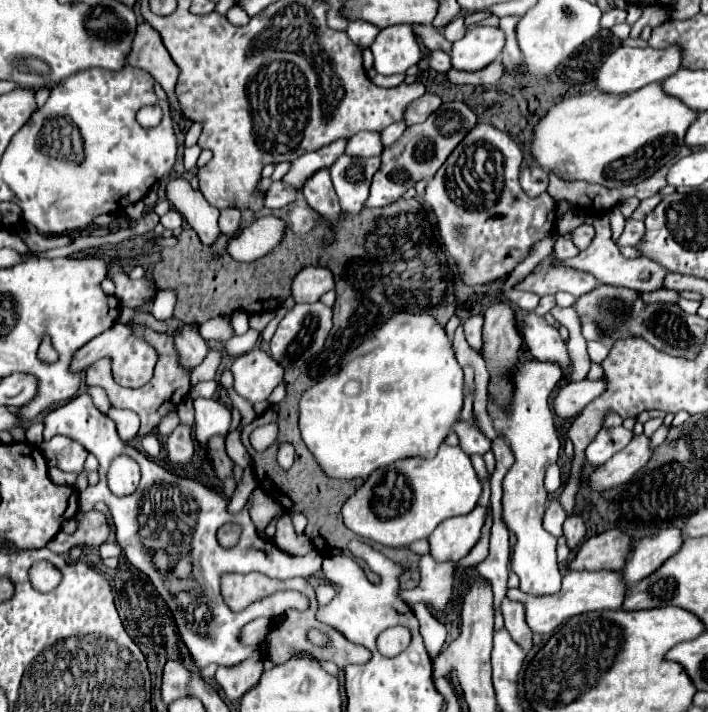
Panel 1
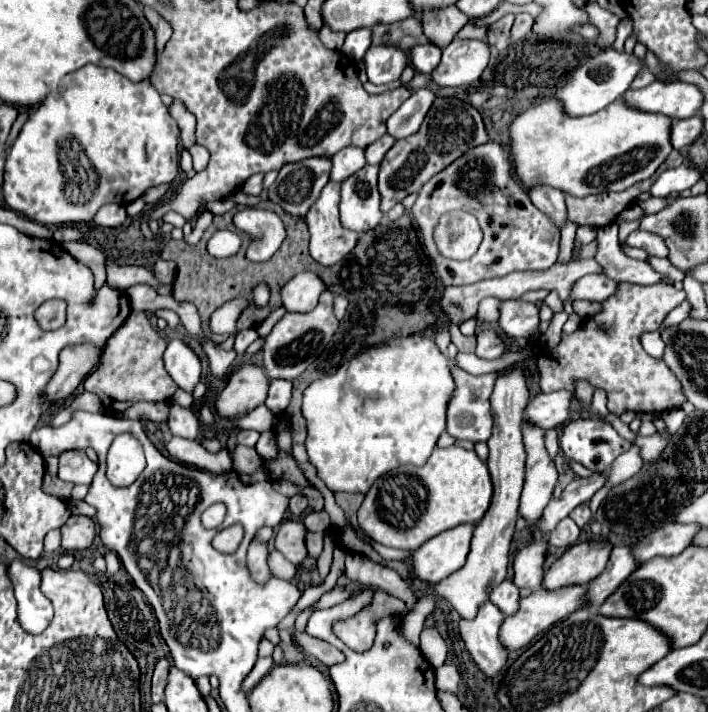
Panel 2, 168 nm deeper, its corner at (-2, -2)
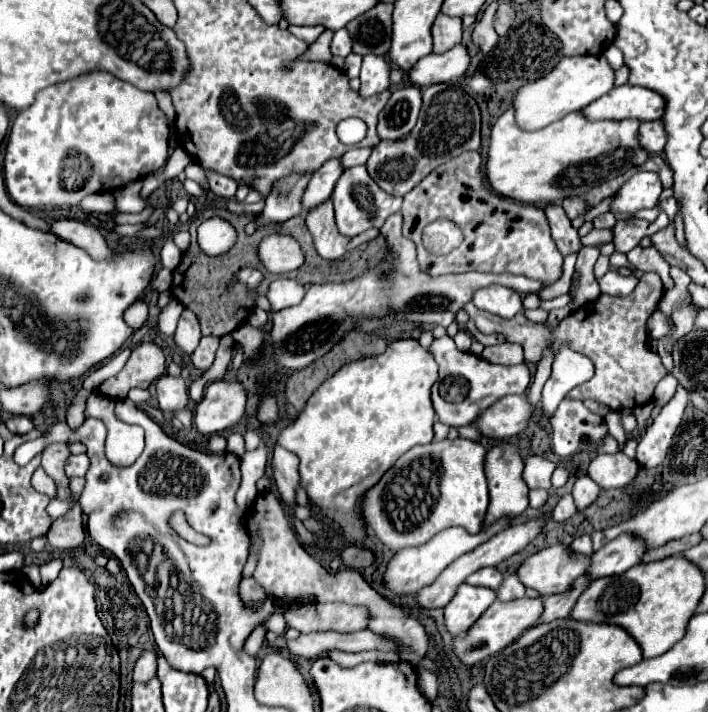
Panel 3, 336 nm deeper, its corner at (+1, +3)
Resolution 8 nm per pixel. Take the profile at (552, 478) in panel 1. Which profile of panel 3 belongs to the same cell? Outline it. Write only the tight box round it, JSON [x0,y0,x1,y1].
[542,345,594,419]

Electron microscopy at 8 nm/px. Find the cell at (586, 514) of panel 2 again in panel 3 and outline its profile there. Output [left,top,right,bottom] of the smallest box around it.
[572,475,600,509]

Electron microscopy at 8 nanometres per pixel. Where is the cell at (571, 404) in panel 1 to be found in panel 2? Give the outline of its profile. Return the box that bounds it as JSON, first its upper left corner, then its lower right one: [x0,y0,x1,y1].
[523,390,575,428]

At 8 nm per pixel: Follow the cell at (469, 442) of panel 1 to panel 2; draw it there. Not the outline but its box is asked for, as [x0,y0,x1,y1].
[447,366,497,444]

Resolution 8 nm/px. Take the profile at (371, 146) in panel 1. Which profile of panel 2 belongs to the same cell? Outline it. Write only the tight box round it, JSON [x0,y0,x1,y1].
[331,146,367,182]

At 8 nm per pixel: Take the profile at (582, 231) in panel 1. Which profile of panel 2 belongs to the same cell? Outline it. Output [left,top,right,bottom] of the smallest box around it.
[595,224,667,284]

